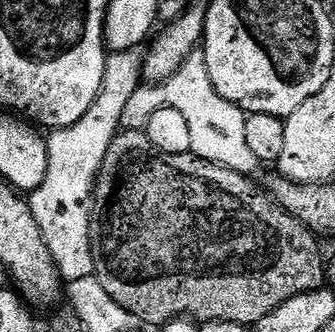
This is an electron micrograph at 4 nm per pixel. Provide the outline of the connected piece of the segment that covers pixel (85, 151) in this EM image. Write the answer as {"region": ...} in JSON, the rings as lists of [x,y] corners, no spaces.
{"region":[[[141,48],[111,52],[106,58],[101,92],[88,113],[75,125],[57,128],[47,136],[48,171],[40,187],[29,194],[28,202],[65,282],[84,280],[94,273],[90,239],[94,183],[104,156],[121,128],[124,108],[141,86],[144,59]]]}

